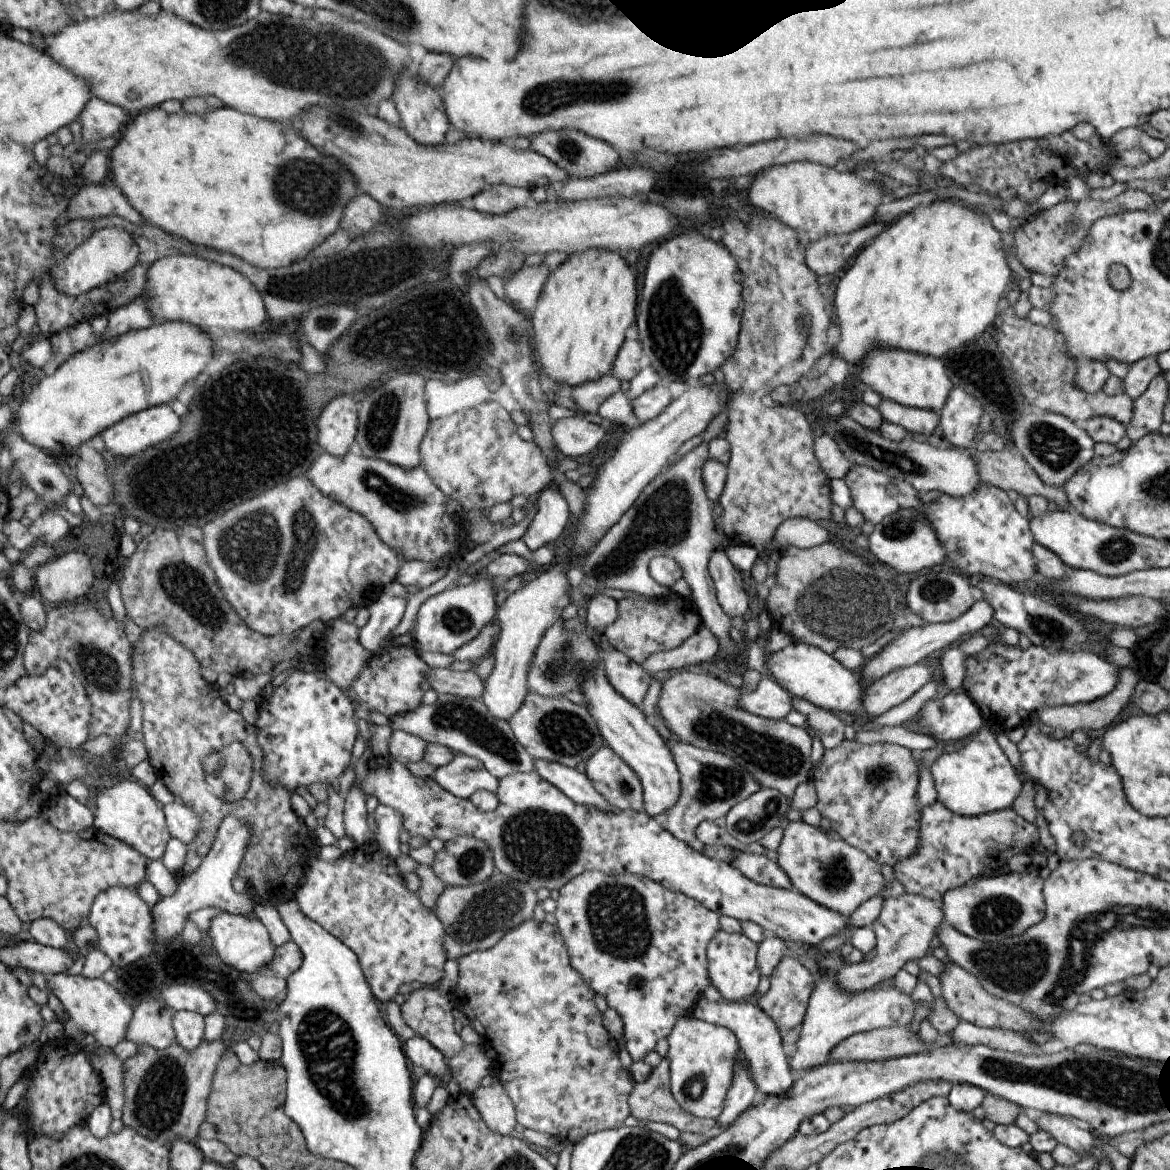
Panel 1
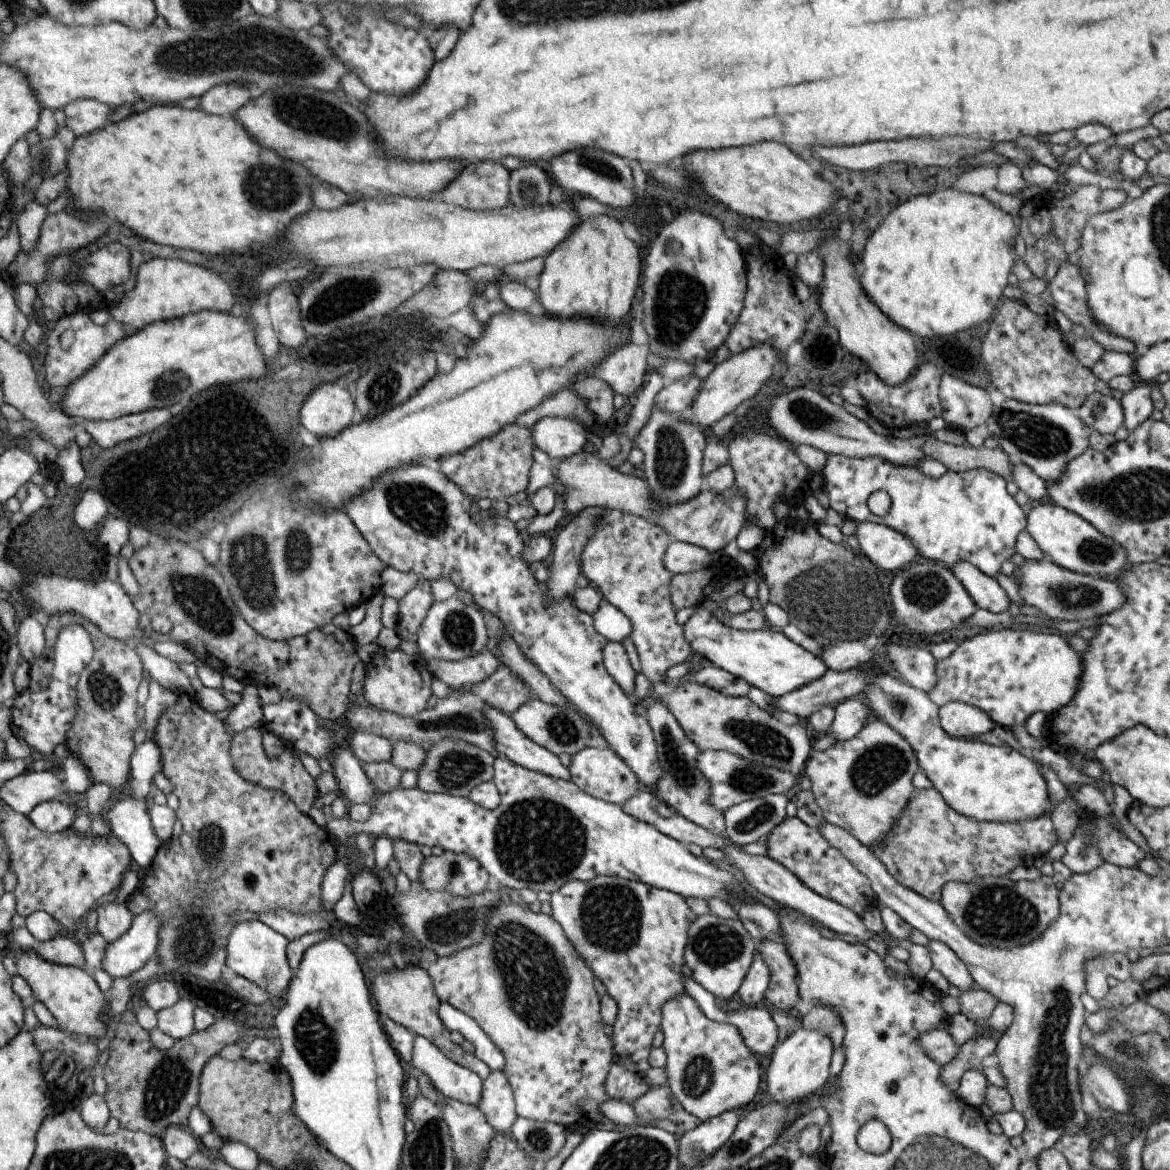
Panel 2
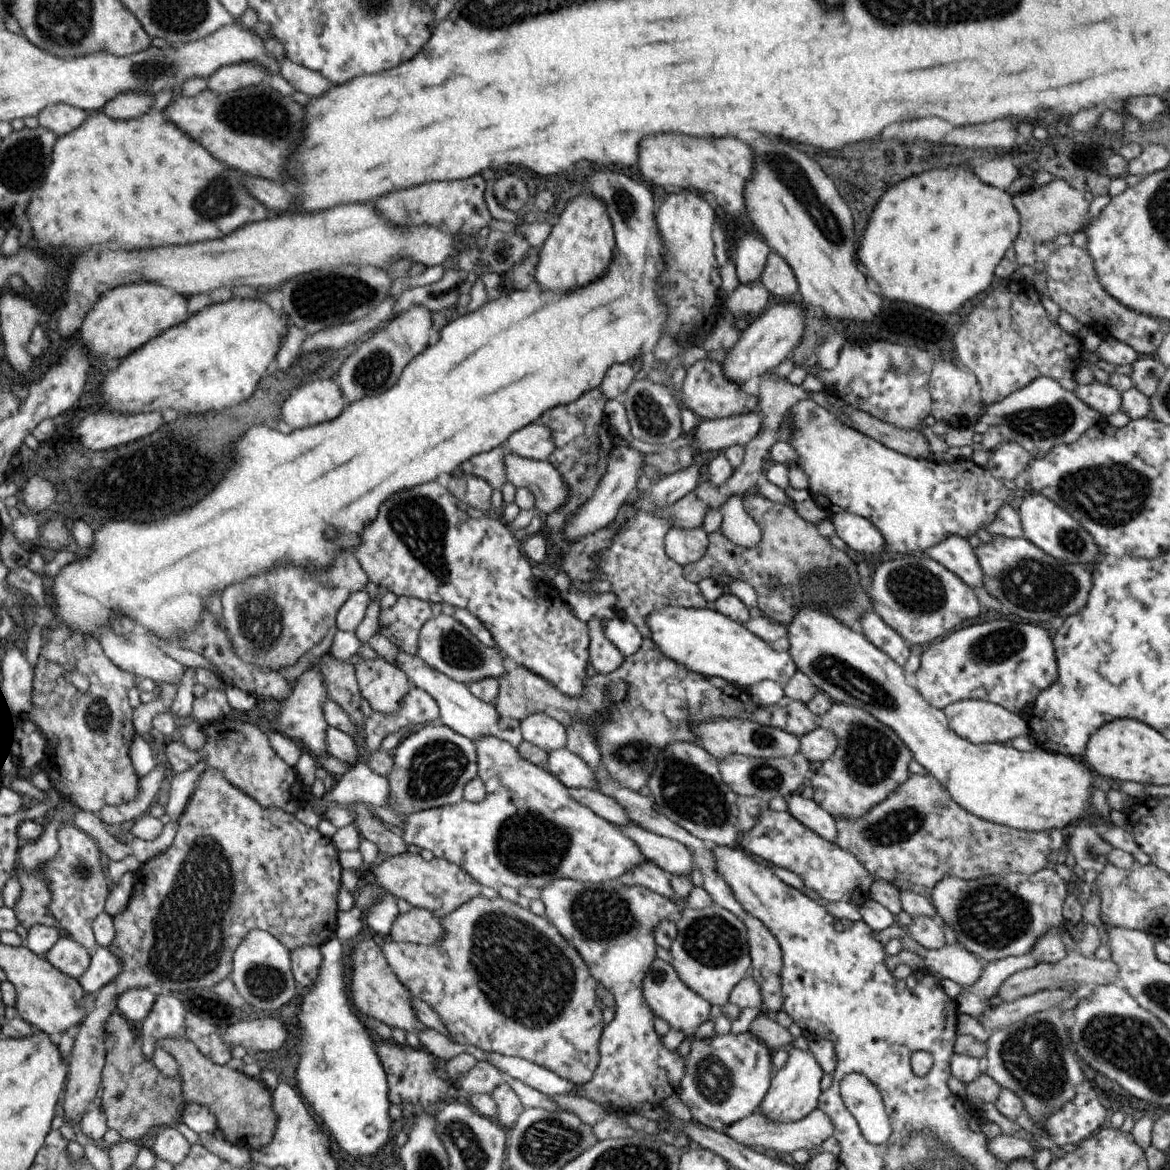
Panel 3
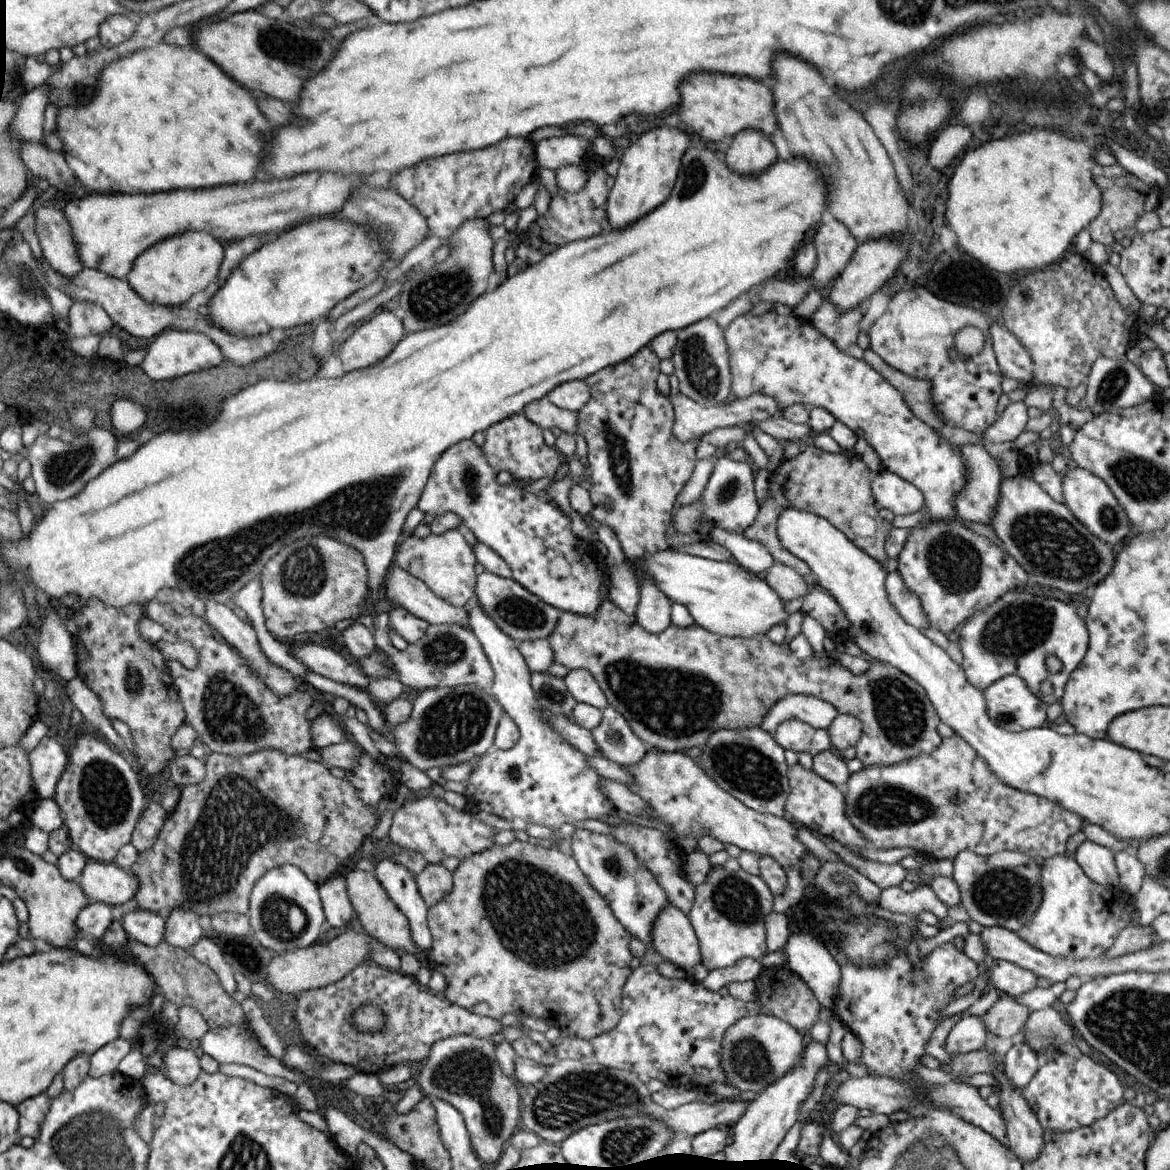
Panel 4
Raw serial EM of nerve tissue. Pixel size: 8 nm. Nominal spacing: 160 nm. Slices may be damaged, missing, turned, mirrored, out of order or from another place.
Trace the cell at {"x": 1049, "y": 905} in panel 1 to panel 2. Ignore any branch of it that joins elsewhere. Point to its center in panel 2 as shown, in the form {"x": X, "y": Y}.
{"x": 1111, "y": 909}

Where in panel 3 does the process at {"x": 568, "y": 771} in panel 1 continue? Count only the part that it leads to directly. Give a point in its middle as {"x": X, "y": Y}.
{"x": 459, "y": 710}

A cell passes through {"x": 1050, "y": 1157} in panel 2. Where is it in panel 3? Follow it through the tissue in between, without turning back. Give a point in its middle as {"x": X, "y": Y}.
{"x": 1006, "y": 1149}

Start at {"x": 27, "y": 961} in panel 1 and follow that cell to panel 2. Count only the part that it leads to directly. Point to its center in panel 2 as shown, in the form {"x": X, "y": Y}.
{"x": 63, "y": 951}

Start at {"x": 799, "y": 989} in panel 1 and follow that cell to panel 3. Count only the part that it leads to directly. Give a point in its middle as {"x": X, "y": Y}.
{"x": 764, "y": 965}

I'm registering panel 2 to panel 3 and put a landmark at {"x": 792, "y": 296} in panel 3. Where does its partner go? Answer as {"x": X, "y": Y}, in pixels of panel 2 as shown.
{"x": 804, "y": 297}

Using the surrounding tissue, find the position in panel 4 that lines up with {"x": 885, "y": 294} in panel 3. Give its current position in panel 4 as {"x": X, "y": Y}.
{"x": 945, "y": 267}

